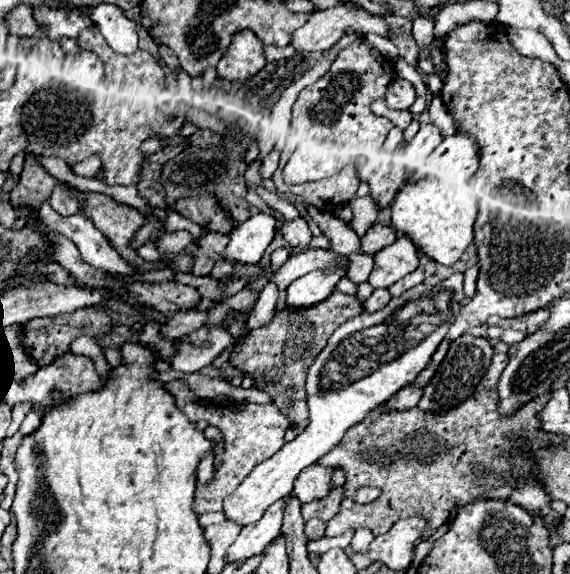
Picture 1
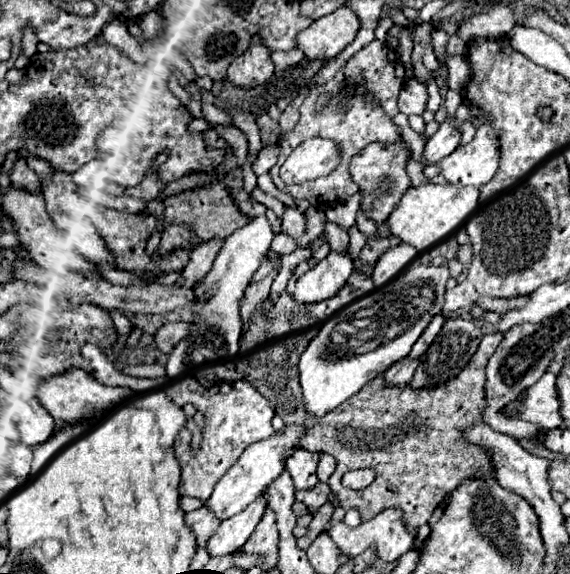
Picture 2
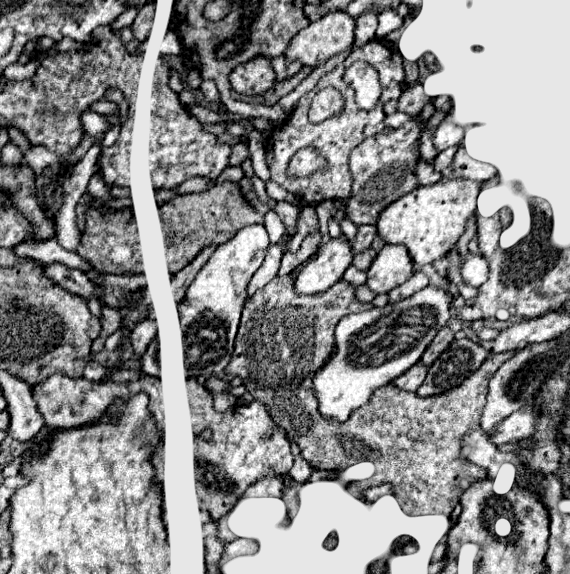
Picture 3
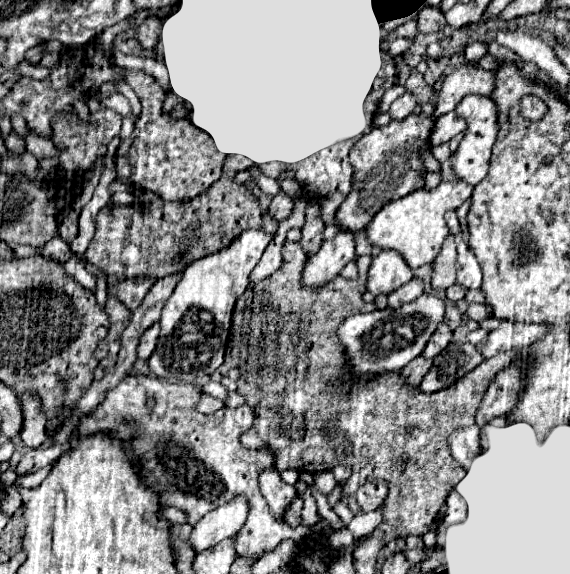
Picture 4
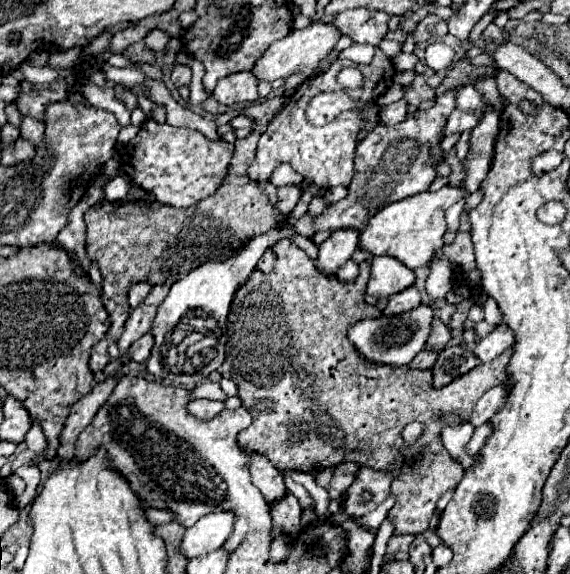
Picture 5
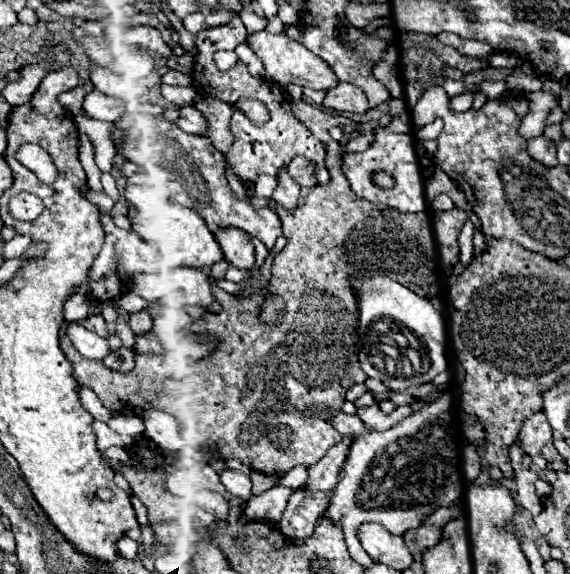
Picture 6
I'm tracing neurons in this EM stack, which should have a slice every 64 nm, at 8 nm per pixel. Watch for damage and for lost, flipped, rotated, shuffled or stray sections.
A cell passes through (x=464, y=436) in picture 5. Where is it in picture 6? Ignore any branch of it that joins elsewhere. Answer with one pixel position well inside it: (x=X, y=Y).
(x=122, y=425)

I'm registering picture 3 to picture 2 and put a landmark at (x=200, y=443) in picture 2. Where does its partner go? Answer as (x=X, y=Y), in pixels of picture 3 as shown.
(x=219, y=460)

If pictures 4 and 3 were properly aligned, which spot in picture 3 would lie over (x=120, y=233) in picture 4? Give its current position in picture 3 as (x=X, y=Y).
(x=109, y=233)

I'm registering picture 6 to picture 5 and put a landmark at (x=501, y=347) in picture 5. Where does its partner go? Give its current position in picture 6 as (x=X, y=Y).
(x=72, y=341)

